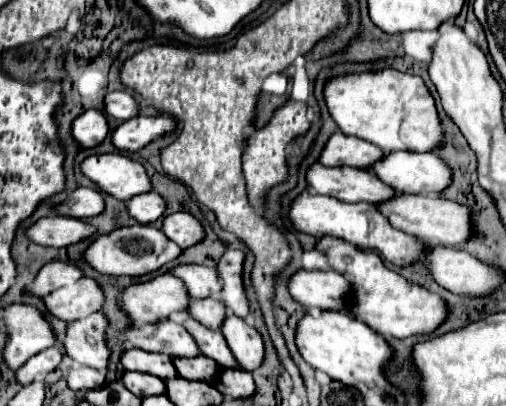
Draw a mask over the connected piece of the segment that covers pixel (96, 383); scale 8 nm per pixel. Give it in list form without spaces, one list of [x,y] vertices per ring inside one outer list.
[[[75,366],[65,372],[65,380],[71,390],[97,390],[105,386],[105,372],[87,366]]]

